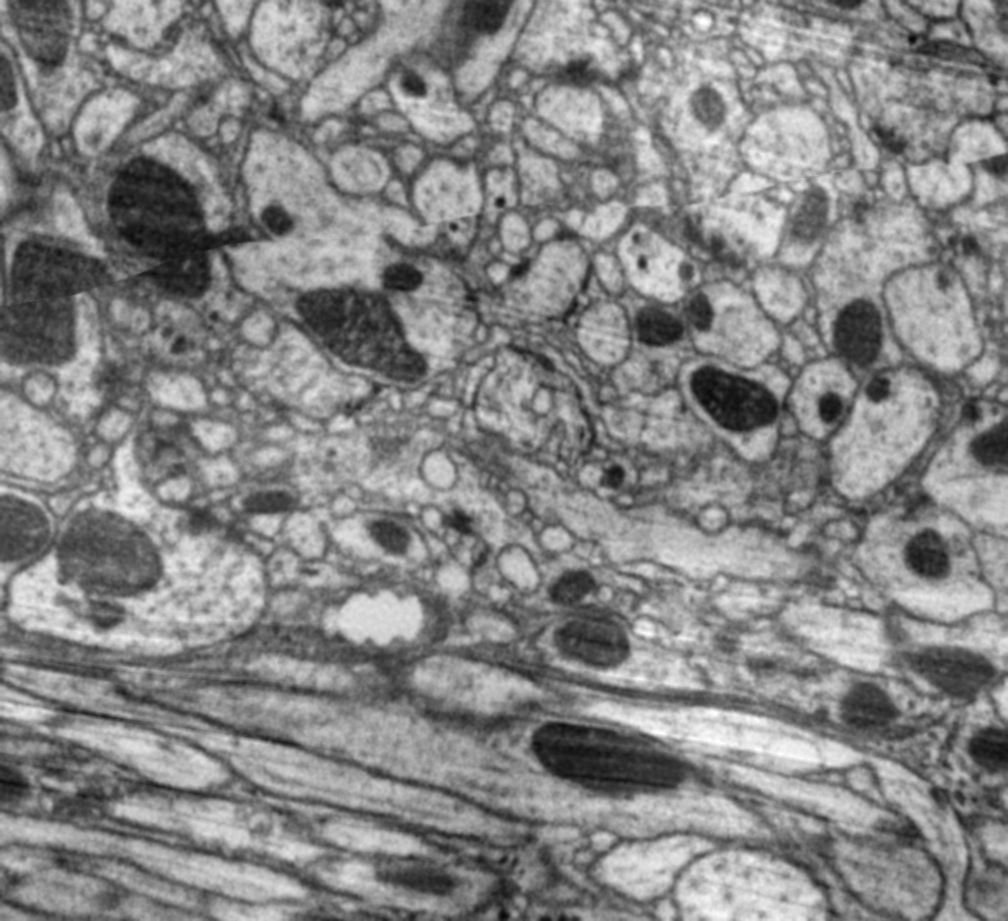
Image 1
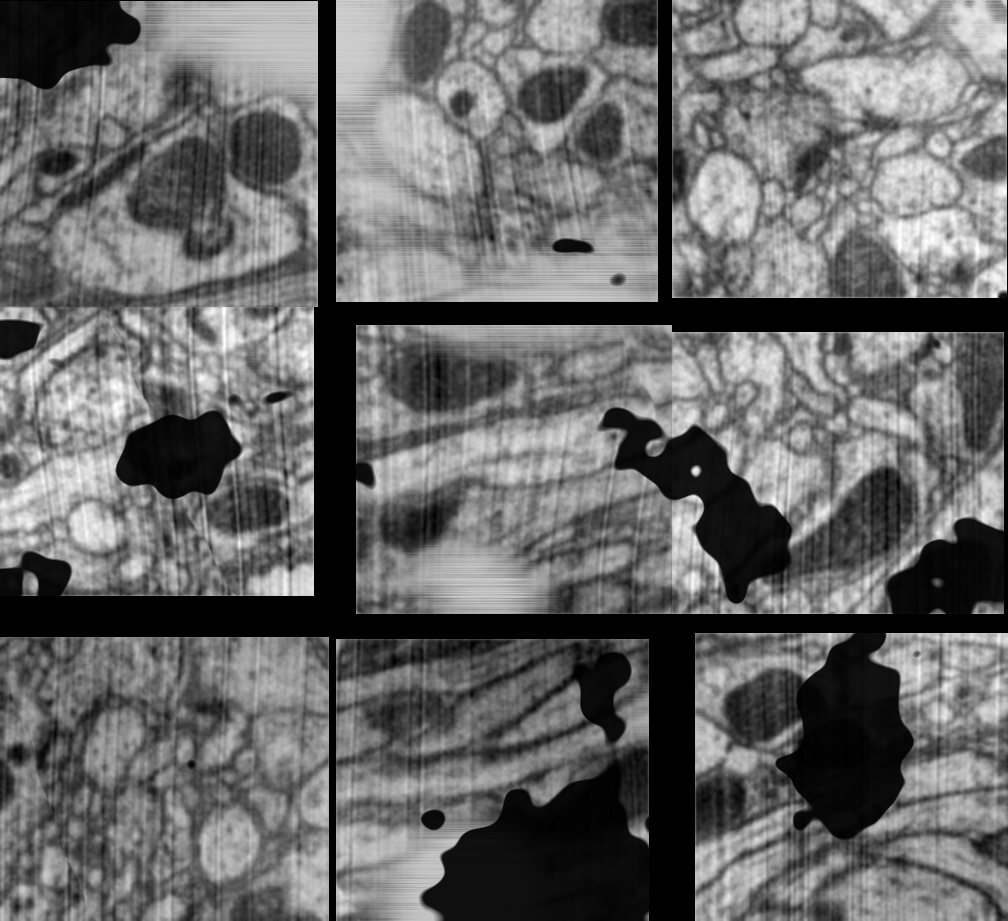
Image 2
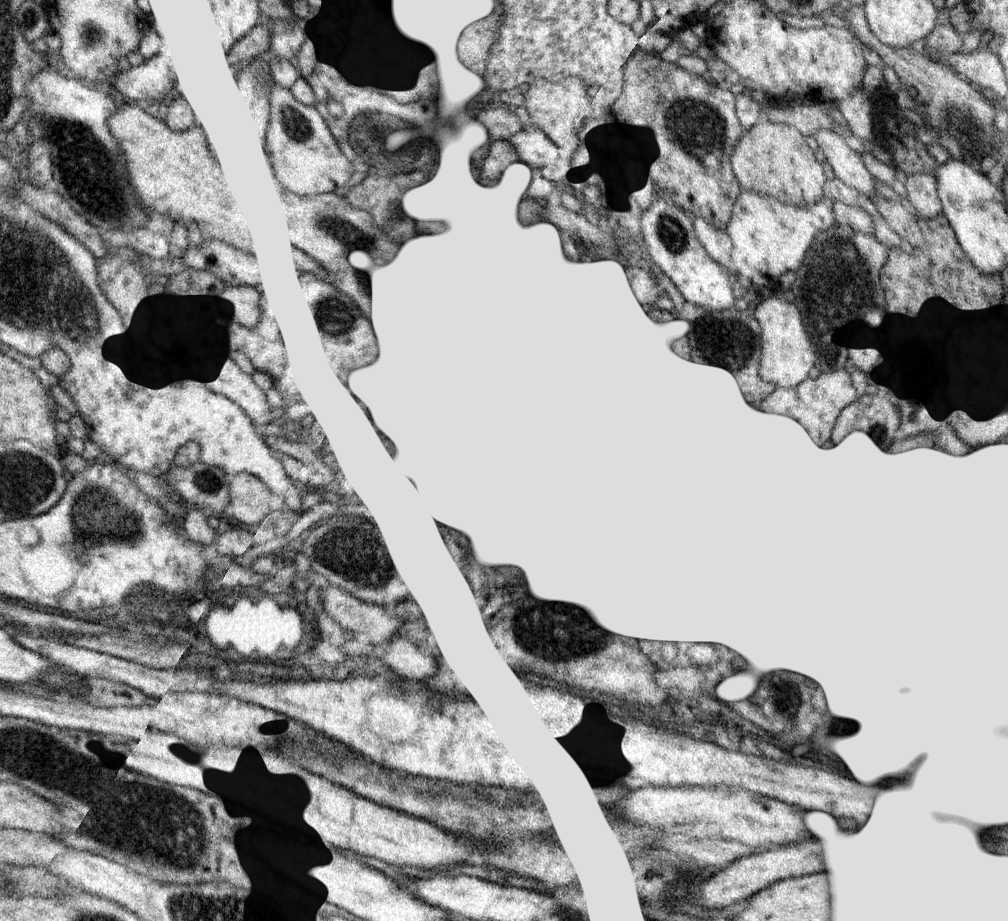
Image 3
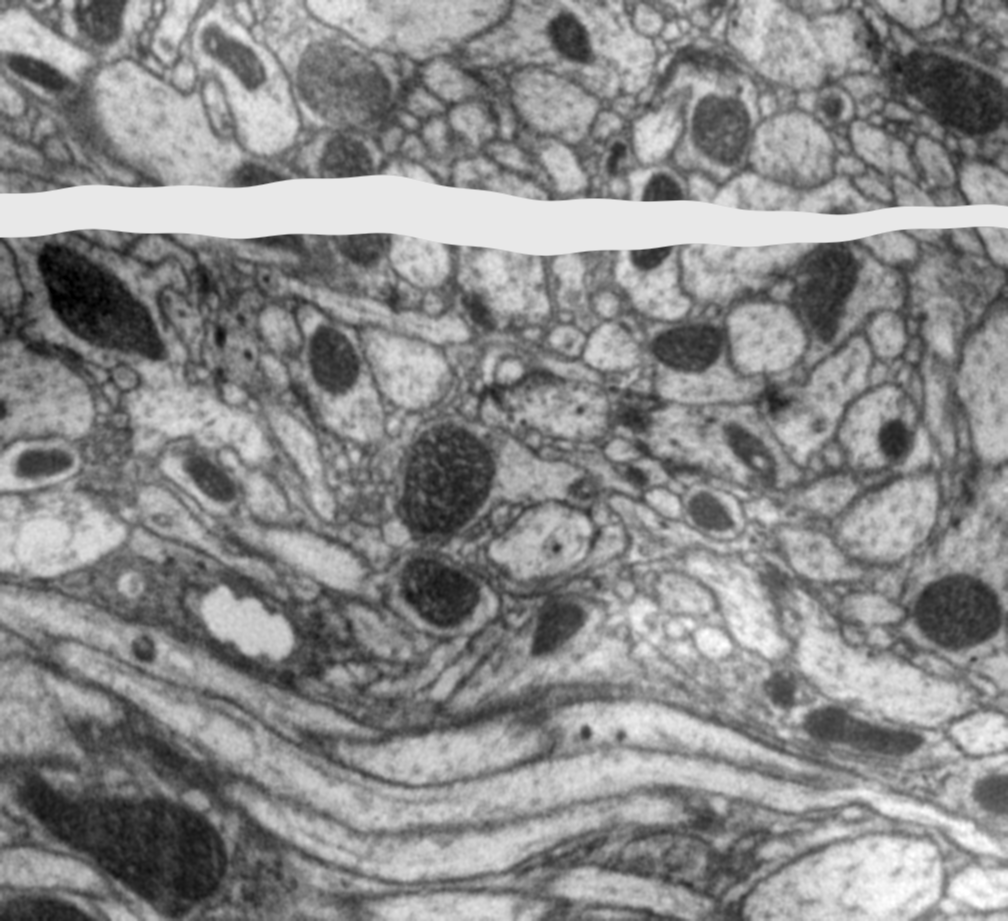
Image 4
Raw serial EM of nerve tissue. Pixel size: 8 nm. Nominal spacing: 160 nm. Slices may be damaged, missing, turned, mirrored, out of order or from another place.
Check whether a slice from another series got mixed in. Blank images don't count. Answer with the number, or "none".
none

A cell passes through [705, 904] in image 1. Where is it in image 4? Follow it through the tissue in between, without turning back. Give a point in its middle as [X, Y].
[852, 892]

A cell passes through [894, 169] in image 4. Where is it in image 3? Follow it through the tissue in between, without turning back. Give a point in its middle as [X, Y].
[845, 165]

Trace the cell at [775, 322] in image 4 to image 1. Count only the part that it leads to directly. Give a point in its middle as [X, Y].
[723, 321]

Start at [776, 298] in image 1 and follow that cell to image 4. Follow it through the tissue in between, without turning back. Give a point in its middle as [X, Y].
[887, 333]

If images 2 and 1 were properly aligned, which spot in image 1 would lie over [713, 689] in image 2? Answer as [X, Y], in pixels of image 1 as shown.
[985, 647]

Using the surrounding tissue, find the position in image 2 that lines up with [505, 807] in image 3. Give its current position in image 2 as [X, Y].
[487, 506]

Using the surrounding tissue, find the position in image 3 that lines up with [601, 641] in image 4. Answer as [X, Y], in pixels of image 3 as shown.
[590, 657]

